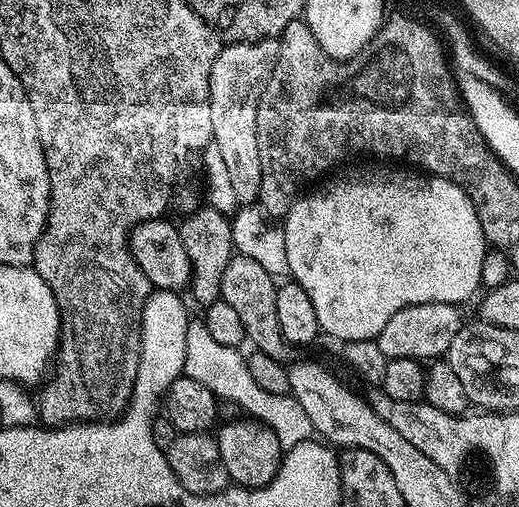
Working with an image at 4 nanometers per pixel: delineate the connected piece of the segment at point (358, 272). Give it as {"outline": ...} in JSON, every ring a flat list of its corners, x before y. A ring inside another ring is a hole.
{"outline":[[394,167,398,169,358,169,355,173,350,173,347,177,334,177,331,181,323,180,322,186,319,189,314,189,309,193,309,191,303,192,299,196,298,200,291,205,289,211,287,211,284,218,284,224,281,226,280,232,282,234,282,248,284,250,284,260,289,273,289,276,296,282,300,287,304,287,304,291,308,291,308,299,312,299,312,307,316,307,316,317,318,319,318,328,323,334,326,333,330,337,335,337,338,343,345,343,347,341,359,341,360,339,374,339,377,338,378,333,384,327,384,323,388,323,388,319,392,319,392,315,396,315,396,311,400,311,404,307,409,305,419,305,420,303,448,303,449,305,461,306,462,301,466,301,470,296,473,295,477,289,481,290,483,288,481,271,484,266,484,259,488,252,488,246,486,244,486,236,484,231,480,227,480,219,476,215,476,207,472,207,472,199,468,199,468,195,464,192,460,186,456,183,452,183,448,179,443,177,436,177,433,175,423,175,418,171,410,171,414,173,405,173,402,167]]}

